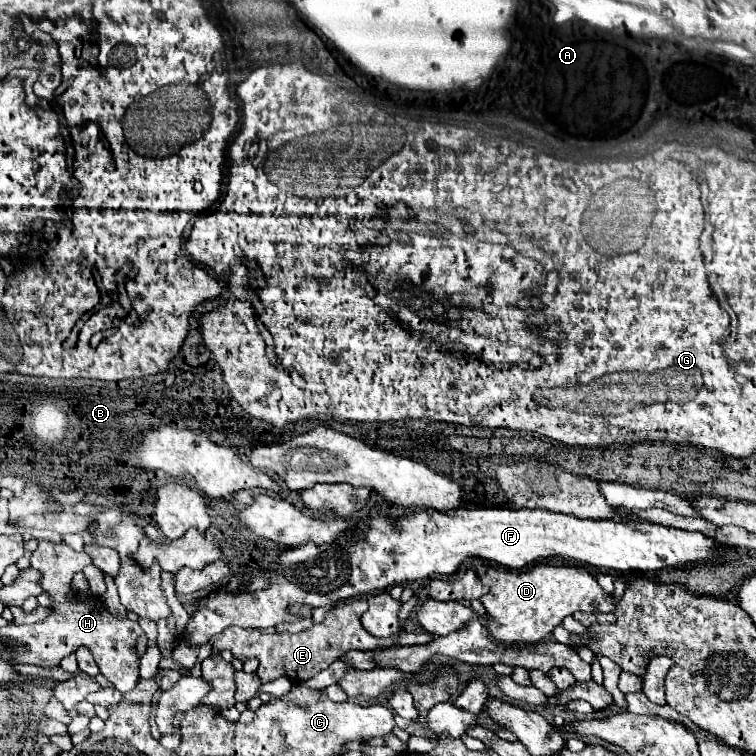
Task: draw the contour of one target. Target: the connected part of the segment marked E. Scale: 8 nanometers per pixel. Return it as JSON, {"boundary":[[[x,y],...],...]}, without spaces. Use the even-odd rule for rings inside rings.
{"boundary":[[[351,598],[343,600],[339,606],[331,608],[323,622],[309,626],[307,630],[299,634],[265,634],[261,630],[251,630],[251,628],[239,628],[231,626],[225,628],[215,640],[209,640],[213,646],[213,654],[219,654],[223,650],[231,650],[235,658],[247,660],[247,658],[257,658],[259,668],[257,676],[261,682],[271,682],[279,676],[285,676],[293,682],[303,682],[315,676],[319,670],[327,668],[331,660],[351,652],[351,650],[379,650],[379,648],[391,648],[391,646],[411,646],[411,644],[423,644],[425,632],[423,634],[411,634],[411,632],[399,632],[391,638],[375,638],[371,636],[365,628],[361,628],[361,612],[367,610],[367,600],[365,598]]]}

